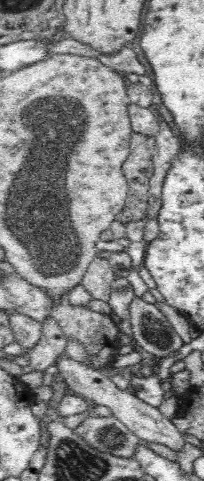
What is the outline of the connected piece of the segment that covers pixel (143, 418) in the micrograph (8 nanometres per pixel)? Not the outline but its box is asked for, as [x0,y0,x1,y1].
[56,356,187,453]

